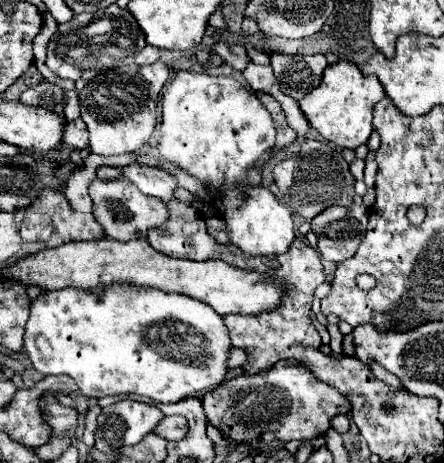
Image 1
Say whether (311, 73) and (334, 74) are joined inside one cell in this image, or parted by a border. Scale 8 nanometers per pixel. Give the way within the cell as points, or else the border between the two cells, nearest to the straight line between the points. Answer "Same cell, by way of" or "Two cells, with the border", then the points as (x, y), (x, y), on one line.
Two cells, with the border (299, 101), (320, 85), (324, 70), (326, 66), (329, 66)

